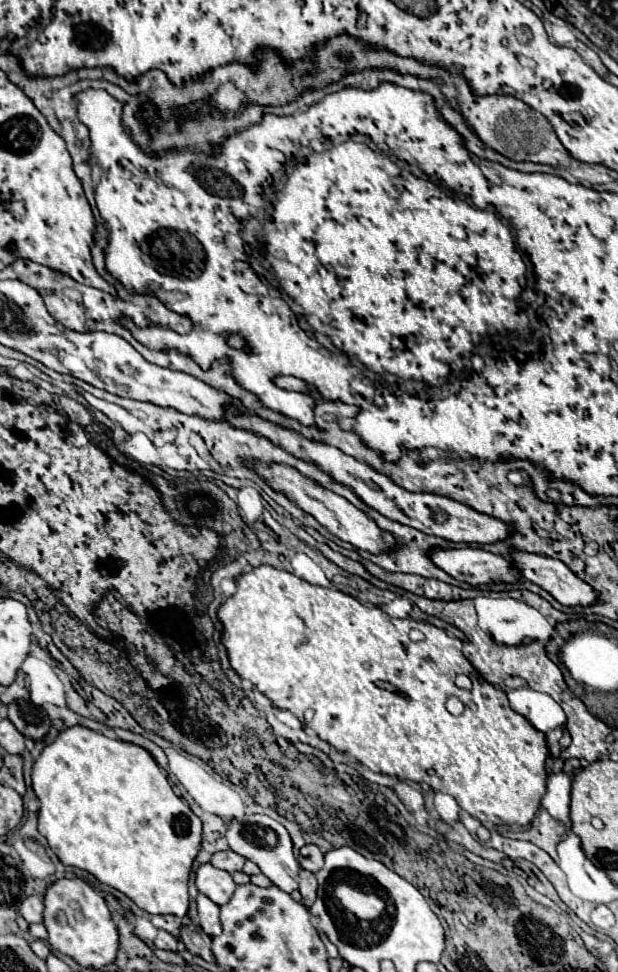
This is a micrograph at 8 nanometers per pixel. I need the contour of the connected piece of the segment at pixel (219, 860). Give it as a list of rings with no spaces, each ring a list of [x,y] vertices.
[[[225,850],[225,852],[215,852],[215,854],[211,856],[211,864],[213,864],[215,868],[221,868],[221,870],[233,874],[233,872],[237,872],[237,870],[243,870],[245,858],[239,856],[239,854],[235,854],[233,850]]]

